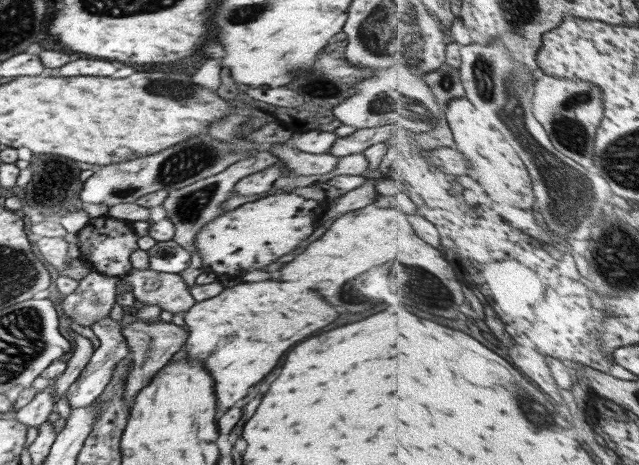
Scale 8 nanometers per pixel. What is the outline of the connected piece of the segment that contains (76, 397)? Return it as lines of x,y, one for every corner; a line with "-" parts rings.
105,317
94,323
91,327
94,333
100,340
100,345
94,350
92,357
86,364
86,367
81,371
81,374
76,378
76,381
68,388
66,399
70,404
71,409
86,407
95,401
95,399
104,391
107,383
110,381
116,364
129,355
128,344
126,338
122,335
122,322
115,321
111,317

